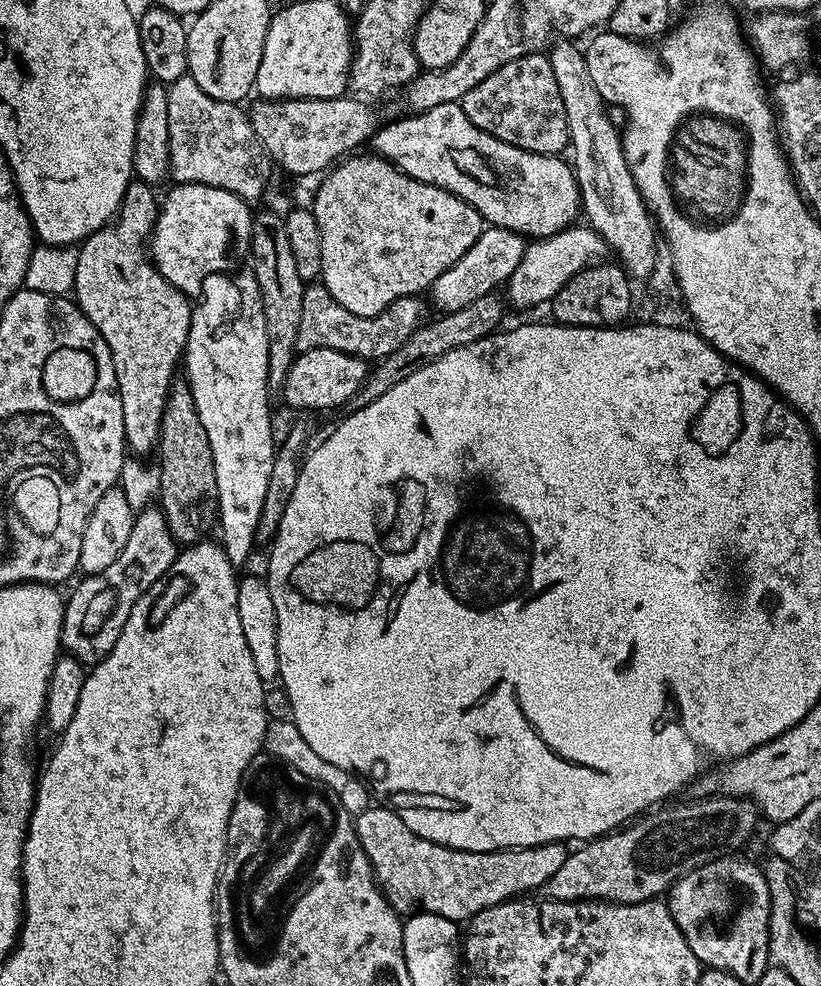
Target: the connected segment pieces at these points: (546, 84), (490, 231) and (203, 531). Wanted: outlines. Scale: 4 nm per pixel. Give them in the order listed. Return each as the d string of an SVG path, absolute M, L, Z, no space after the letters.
M531 52L529 56L506 62L490 78L482 78L474 90L466 90L458 103L478 130L486 130L486 134L510 146L543 156L563 153L563 148L565 151L569 147L566 110L562 106L558 78L554 78L554 66L550 66L547 55Z
M485 227L480 233L478 242L474 242L474 246L470 246L470 250L466 250L466 254L458 258L458 262L450 266L450 270L446 270L446 274L442 274L432 283L430 297L432 296L433 306L440 308L436 310L441 313L462 310L462 306L470 306L470 302L478 302L482 294L490 294L507 285L514 270L518 270L518 262L522 262L525 247L525 237L519 232Z
M176 382L168 390L166 398L166 406L162 414L162 422L160 423L160 439L158 441L158 453L160 452L160 461L158 467L160 469L160 495L158 497L158 507L163 512L166 522L170 526L170 534L176 539L177 545L187 546L197 544L199 540L205 539L209 535L208 531L213 531L214 525L217 523L216 518L216 499L218 498L218 478L214 478L214 454L210 454L210 438L206 438L206 430L202 426L202 418L198 418L198 410L194 406L194 398L192 391L188 389L187 383Z

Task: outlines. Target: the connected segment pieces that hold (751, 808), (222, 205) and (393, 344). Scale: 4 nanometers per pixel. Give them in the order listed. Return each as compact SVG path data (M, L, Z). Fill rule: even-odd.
M710 796L693 801L693 804L673 803L649 811L615 832L581 843L577 852L576 849L569 851L566 862L562 862L554 878L544 883L543 895L550 900L607 900L610 904L655 900L663 897L672 883L690 870L706 866L723 856L739 853L743 849L740 847L755 834L758 809L752 801L739 796Z
M176 184L172 186L172 189L168 192L168 197L163 197L162 203L159 205L156 213L156 225L152 231L150 237L150 259L153 264L156 265L156 269L162 274L162 278L166 278L166 282L170 282L180 292L184 293L189 298L199 297L202 290L202 282L210 274L218 274L219 272L227 273L229 270L237 267L236 259L239 256L247 257L250 252L250 245L252 243L252 217L254 215L249 201L244 200L238 194L234 194L230 190L222 190L221 188L215 188L214 186L206 186L205 184Z
M309 283L307 287L305 287L304 293L302 294L302 323L298 325L298 342L296 343L296 347L300 352L305 352L311 348L329 348L330 350L338 350L342 354L350 354L351 356L356 356L358 359L365 362L375 362L381 360L390 354L394 354L394 350L398 350L398 346L405 344L406 341L408 341L408 339L410 339L410 337L415 334L416 329L421 327L422 319L420 320L420 315L423 314L424 308L422 305L420 305L420 300L421 297L419 295L403 296L394 302L390 302L390 306L386 306L386 310L382 310L376 316L359 316L358 314L350 314L350 310L346 310L346 306L342 306L342 302L335 300L335 298L333 298L330 294L330 290L326 290L324 288L323 283Z

